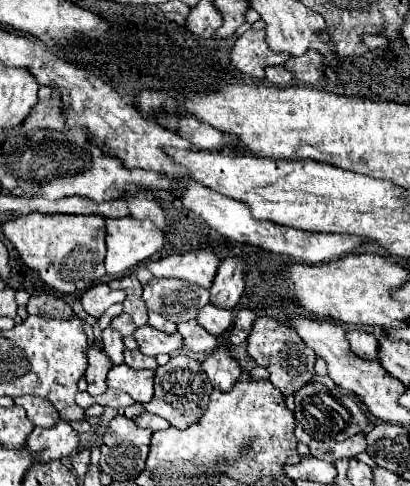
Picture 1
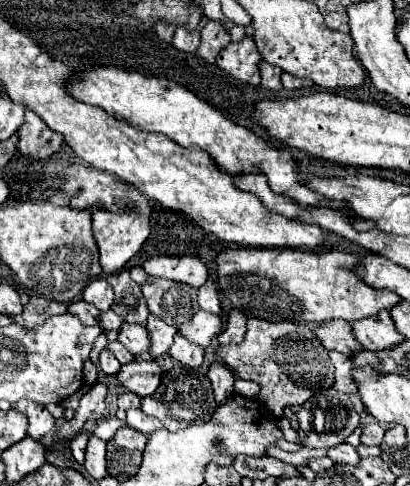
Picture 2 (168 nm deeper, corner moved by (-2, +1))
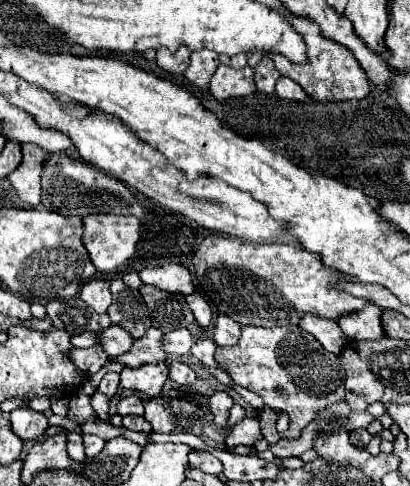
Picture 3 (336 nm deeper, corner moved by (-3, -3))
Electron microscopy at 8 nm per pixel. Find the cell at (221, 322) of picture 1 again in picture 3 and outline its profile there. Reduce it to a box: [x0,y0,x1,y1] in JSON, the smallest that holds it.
[162,328,192,356]

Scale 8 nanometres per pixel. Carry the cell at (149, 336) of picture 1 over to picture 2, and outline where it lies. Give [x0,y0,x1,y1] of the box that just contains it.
[119,322,151,354]

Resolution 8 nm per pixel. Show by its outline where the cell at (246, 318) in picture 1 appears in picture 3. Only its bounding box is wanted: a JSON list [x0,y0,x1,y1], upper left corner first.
[214,314,240,346]

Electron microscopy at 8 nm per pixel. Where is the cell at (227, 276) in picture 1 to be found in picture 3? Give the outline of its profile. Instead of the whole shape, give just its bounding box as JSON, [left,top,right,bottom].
[186,292,212,328]

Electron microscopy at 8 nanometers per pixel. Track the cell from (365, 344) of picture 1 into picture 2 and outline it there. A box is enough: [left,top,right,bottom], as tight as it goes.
[317,320,363,358]

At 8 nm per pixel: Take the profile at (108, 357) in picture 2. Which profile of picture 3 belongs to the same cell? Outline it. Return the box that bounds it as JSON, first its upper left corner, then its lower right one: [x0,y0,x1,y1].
[98,372,120,398]

